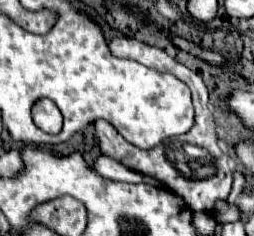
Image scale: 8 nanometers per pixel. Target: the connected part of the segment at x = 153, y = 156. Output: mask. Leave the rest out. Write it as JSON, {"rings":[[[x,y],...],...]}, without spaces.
{"rings":[[[113,38],[109,42],[109,50],[117,58],[131,58],[131,60],[147,66],[147,68],[169,72],[169,74],[181,78],[181,82],[185,82],[193,92],[195,126],[183,136],[169,138],[169,140],[161,142],[159,146],[155,146],[151,150],[141,150],[141,148],[129,144],[107,120],[97,120],[95,130],[97,130],[101,152],[105,156],[111,156],[111,158],[123,162],[131,170],[137,170],[145,176],[151,176],[151,178],[157,178],[157,180],[165,182],[179,198],[183,198],[183,202],[193,212],[207,212],[207,214],[213,212],[215,202],[225,200],[229,196],[231,184],[233,184],[233,174],[231,174],[231,168],[229,168],[229,156],[219,148],[217,122],[215,122],[215,116],[209,108],[209,90],[203,84],[201,76],[197,72],[191,72],[189,68],[185,68],[177,60],[173,60],[163,50],[159,50],[155,46],[149,46],[149,44],[143,44],[135,38]]]}

